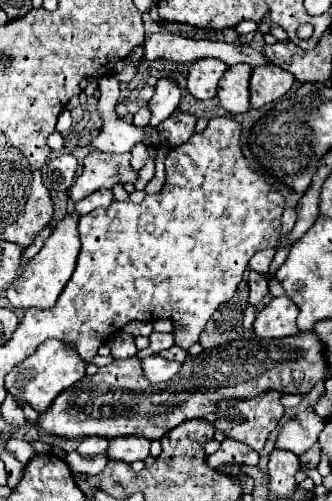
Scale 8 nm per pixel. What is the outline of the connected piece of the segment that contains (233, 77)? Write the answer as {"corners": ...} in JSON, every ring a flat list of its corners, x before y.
{"corners":[[235,65,229,67,227,73,221,77,217,87,217,99,219,105,231,113,241,115,251,109,249,105,249,77,253,67,251,65]]}

